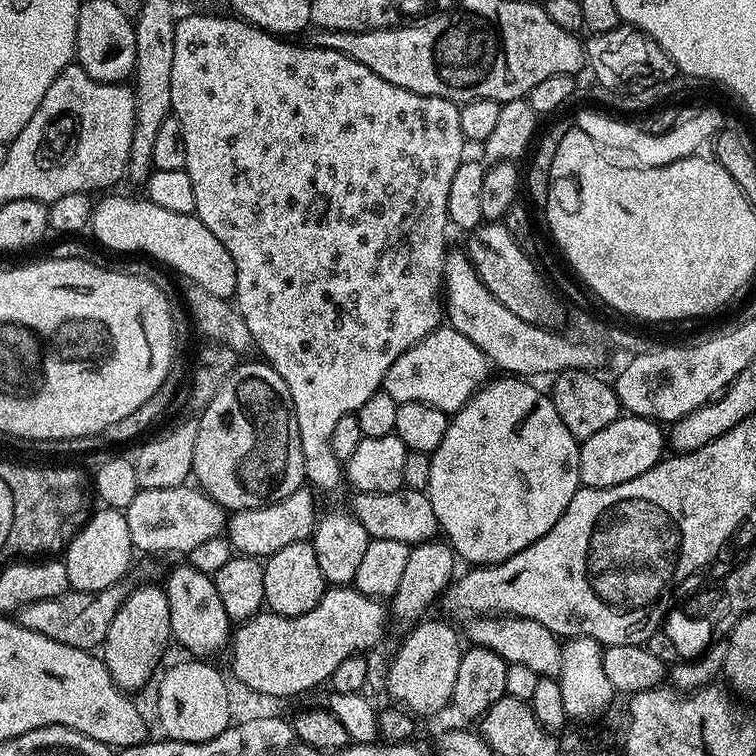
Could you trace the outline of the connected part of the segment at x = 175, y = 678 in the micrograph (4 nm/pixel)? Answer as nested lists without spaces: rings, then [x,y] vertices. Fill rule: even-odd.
[[[184,658],[181,664],[176,664],[164,677],[161,675],[160,689],[156,692],[156,716],[160,719],[160,728],[165,737],[170,740],[181,740],[191,744],[204,744],[218,734],[222,734],[233,723],[232,704],[228,701],[228,684],[224,676],[215,668],[200,658]]]

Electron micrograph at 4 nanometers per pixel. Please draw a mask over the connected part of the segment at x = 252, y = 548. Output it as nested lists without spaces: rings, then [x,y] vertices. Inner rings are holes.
[[[302,486],[294,490],[286,498],[261,508],[247,508],[241,512],[232,512],[227,517],[226,537],[233,549],[241,556],[267,558],[273,556],[282,546],[290,546],[290,542],[302,542],[311,537],[316,528],[318,511],[313,489]]]

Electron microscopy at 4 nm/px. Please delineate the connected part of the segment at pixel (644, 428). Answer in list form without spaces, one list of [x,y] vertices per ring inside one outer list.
[[[622,414],[610,426],[590,434],[580,444],[578,454],[578,474],[580,483],[585,488],[613,488],[638,474],[646,474],[665,455],[666,432],[657,421],[647,420],[641,416]]]

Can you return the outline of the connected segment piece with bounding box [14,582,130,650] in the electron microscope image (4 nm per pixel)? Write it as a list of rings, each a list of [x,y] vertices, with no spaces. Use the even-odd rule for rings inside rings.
[[[121,582],[101,592],[78,592],[69,590],[54,598],[42,598],[42,602],[30,602],[15,613],[14,619],[26,630],[34,630],[46,638],[54,638],[54,642],[62,642],[62,646],[87,648],[96,650],[103,645],[110,622],[114,622],[114,614],[128,597],[130,588]]]

